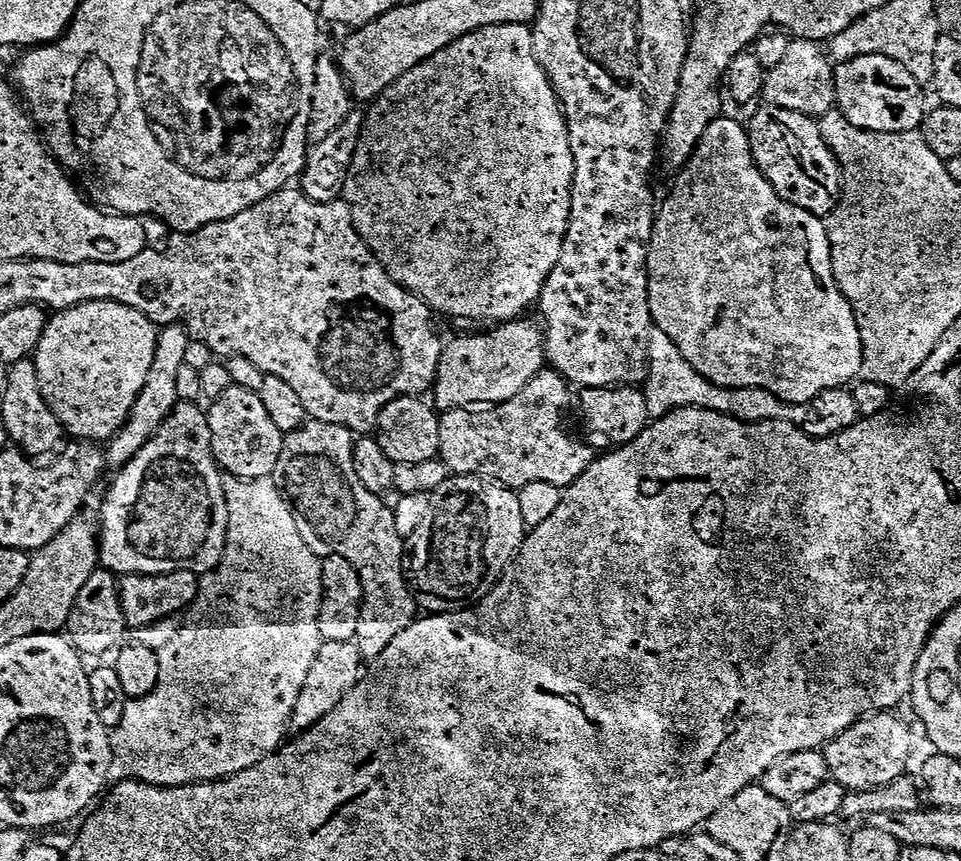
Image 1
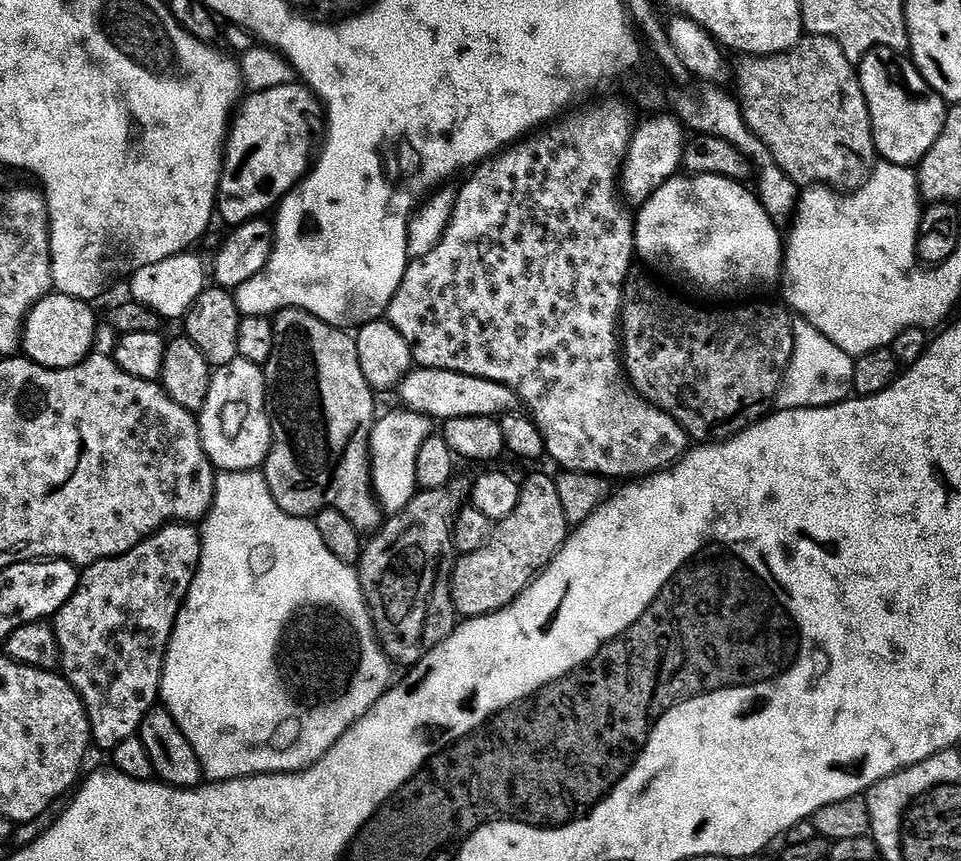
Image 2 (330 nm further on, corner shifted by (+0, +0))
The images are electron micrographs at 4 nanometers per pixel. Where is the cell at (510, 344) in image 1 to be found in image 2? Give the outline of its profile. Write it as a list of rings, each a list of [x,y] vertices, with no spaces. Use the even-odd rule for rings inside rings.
[[[388,412],[379,417],[372,425],[370,441],[370,463],[372,466],[372,491],[376,493],[377,501],[385,513],[397,514],[418,493],[416,483],[416,463],[418,450],[426,438],[433,435],[434,424],[429,417],[420,412]]]

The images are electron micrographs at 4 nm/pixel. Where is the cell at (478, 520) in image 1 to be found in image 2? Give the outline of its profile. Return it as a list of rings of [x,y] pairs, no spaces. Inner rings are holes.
[[[551,475],[530,477],[522,484],[514,507],[499,521],[498,528],[500,537],[493,544],[477,552],[468,550],[459,557],[460,561],[455,561],[450,577],[452,601],[461,617],[489,616],[513,604],[536,576],[532,568],[538,574],[543,572],[548,567],[544,560],[552,561],[548,552],[556,555],[552,544],[556,544],[560,536],[568,539],[570,525],[556,493],[555,479]]]

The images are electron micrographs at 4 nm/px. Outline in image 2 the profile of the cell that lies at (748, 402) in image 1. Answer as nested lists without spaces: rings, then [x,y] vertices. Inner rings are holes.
[[[796,318],[792,321],[796,335],[796,349],[784,382],[776,395],[775,407],[780,410],[795,408],[828,408],[840,404],[853,395],[856,360],[846,350],[834,346],[826,334],[822,334],[808,320]]]

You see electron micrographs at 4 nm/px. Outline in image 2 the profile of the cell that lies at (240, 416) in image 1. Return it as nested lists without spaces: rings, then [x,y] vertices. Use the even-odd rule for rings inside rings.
[[[238,358],[213,371],[210,394],[206,394],[206,406],[198,414],[198,419],[200,421],[200,440],[204,444],[204,452],[217,469],[225,472],[251,472],[259,469],[267,460],[268,451],[272,448],[269,395],[270,388],[266,383],[266,372],[261,365]]]

